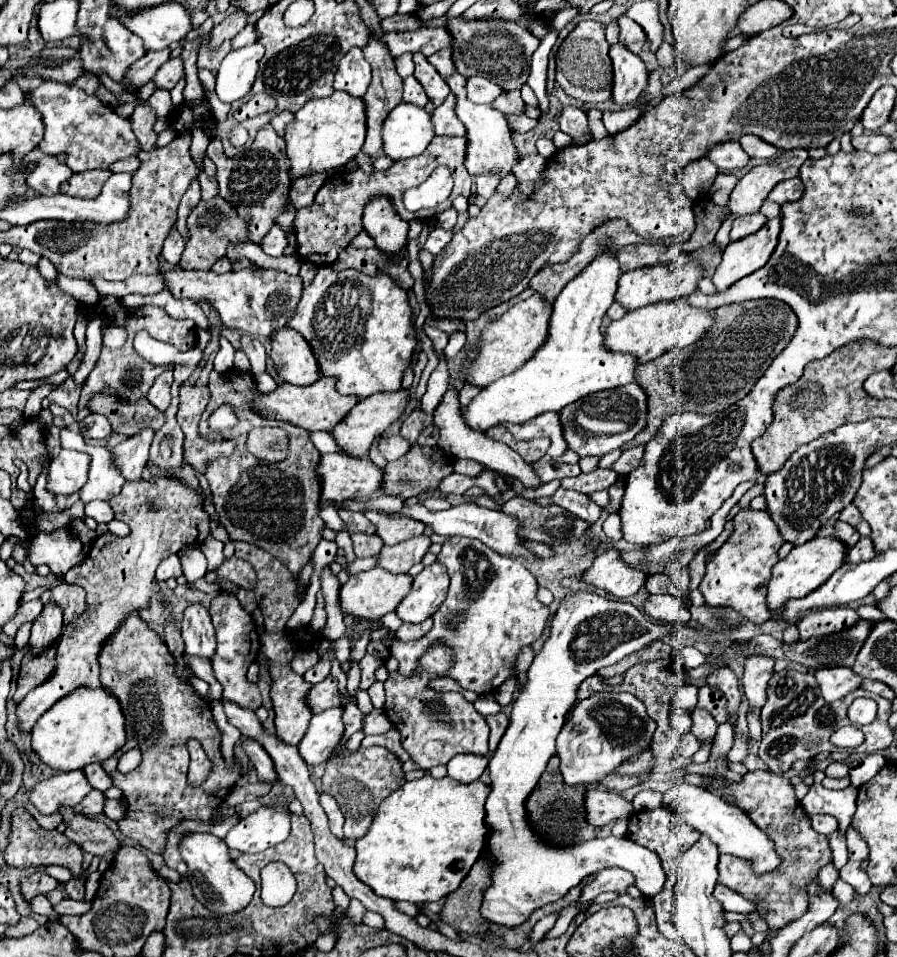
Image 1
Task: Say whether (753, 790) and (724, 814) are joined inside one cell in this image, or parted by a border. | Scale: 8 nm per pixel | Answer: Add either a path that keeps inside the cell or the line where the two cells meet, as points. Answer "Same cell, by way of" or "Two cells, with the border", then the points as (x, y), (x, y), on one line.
Two cells, with the border (706, 786), (708, 790), (720, 796), (728, 805), (745, 811), (748, 817), (755, 824), (759, 825), (761, 830), (764, 830), (764, 833), (775, 844)

